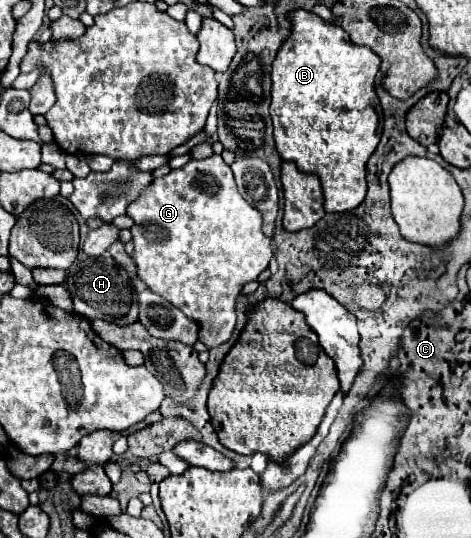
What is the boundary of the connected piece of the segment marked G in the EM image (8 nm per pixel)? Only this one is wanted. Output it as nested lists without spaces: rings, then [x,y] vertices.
[[[211,155],[203,161],[191,159],[185,167],[173,169],[169,175],[155,179],[153,185],[129,205],[127,213],[135,221],[131,233],[135,243],[133,261],[137,265],[139,279],[153,293],[165,297],[189,319],[201,325],[199,341],[203,341],[207,349],[223,345],[235,329],[235,307],[243,285],[257,279],[273,257],[271,237],[261,231],[263,217],[239,195],[231,167],[221,159],[221,155]]]

